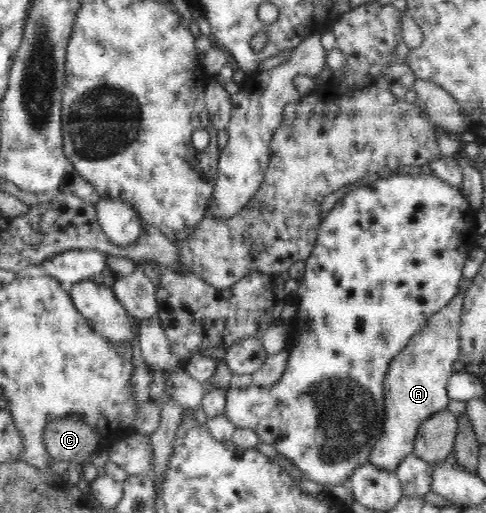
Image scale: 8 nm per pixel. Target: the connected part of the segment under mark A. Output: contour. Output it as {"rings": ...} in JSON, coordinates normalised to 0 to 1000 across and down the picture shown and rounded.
{"rings":[[[951,548],[940,575],[922,596],[891,612],[872,643],[850,655],[840,674],[807,700],[790,735],[792,817],[786,848],[761,881],[755,903],[815,920],[823,899],[852,879],[852,860],[864,827],[885,811],[922,799],[928,782],[918,750],[934,727],[930,712],[944,694],[944,630],[963,548]]]}

